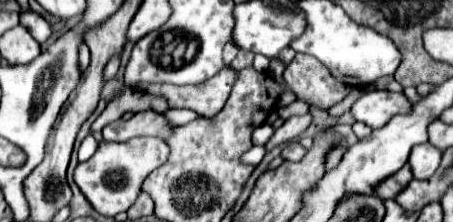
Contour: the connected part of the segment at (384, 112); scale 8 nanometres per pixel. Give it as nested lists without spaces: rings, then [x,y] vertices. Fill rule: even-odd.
[[[371,90],[353,104],[351,114],[371,128],[383,128],[393,116],[411,114],[411,110],[413,106],[403,92]]]

